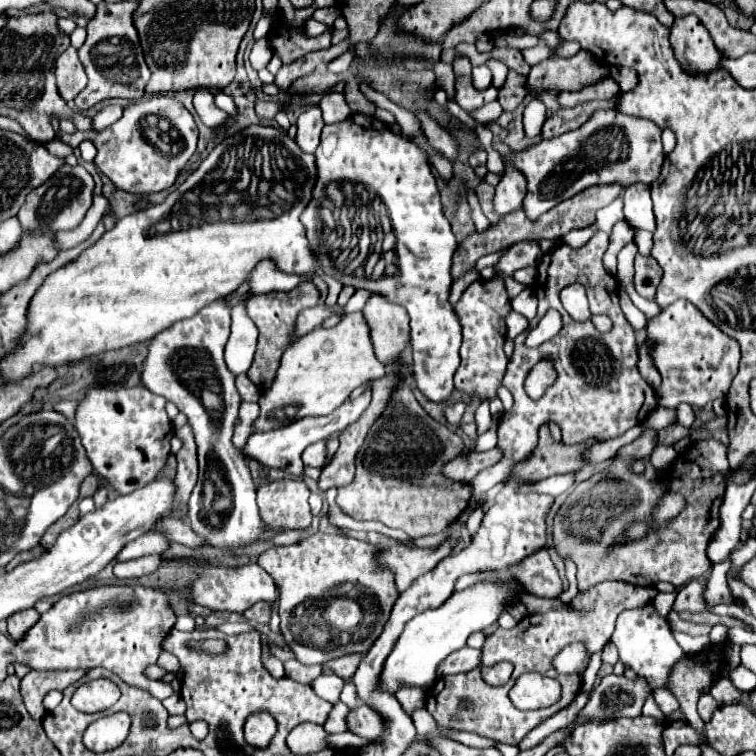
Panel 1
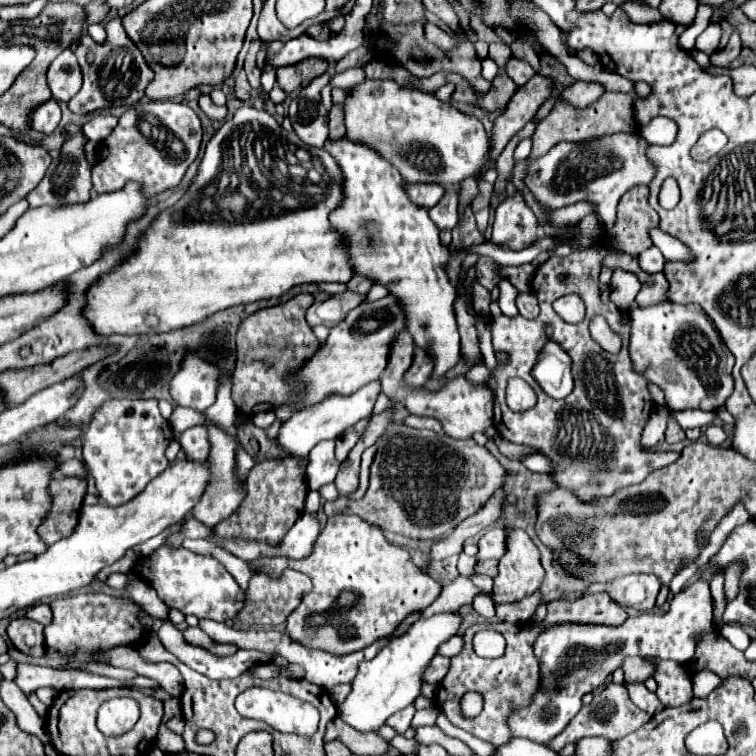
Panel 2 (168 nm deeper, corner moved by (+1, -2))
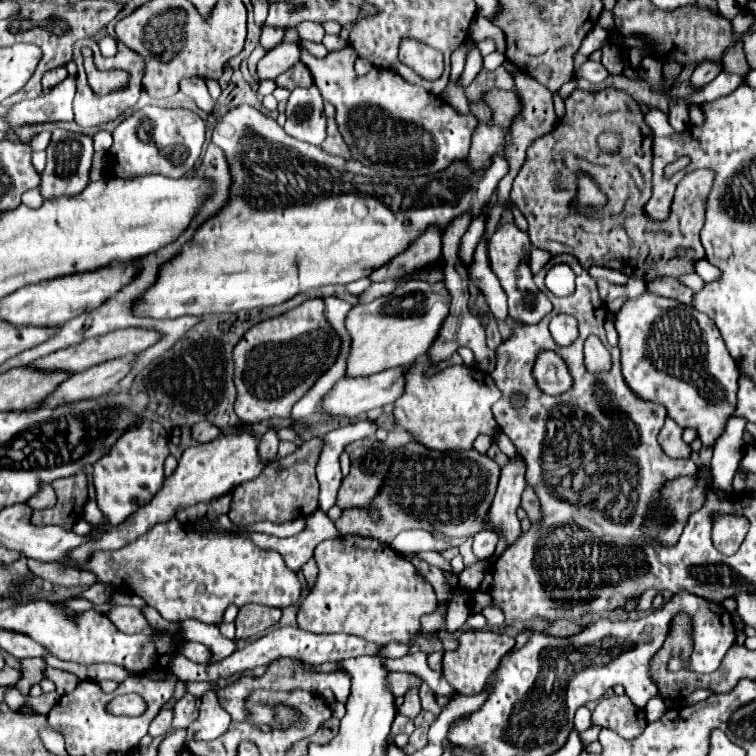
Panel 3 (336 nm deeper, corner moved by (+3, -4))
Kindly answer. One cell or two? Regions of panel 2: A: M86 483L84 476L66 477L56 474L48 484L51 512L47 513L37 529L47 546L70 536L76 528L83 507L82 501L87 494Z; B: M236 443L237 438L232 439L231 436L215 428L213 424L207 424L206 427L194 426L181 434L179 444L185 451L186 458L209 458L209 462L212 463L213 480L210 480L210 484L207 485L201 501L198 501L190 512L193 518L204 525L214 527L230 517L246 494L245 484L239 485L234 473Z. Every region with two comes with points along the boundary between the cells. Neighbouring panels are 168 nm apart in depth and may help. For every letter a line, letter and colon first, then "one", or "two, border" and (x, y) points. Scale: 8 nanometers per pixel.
A: one
B: two, border (207, 427), (210, 444), (209, 457)

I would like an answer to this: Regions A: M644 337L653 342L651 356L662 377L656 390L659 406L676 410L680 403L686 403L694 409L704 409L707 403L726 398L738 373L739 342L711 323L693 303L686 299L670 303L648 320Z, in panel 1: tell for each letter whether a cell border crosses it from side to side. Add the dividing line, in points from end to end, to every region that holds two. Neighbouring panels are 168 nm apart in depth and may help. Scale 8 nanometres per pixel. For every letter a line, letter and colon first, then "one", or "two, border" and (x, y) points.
A: one

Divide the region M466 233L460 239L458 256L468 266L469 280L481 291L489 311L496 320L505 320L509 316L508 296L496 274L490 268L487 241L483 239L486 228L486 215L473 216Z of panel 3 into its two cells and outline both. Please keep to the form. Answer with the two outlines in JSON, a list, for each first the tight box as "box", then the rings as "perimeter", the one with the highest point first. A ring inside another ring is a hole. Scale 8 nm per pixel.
[{"box":[458,215,486,266],"perimeter":[[[486,215],[473,216],[470,223],[466,233],[460,239],[460,249],[458,250],[458,256],[467,266],[471,264],[475,248],[478,246],[480,239],[483,238],[484,229],[486,228]]]},{"box":[468,238,509,320],"perimeter":[[[483,238],[477,244],[473,253],[473,260],[468,266],[469,280],[481,291],[489,311],[496,320],[505,320],[509,316],[508,296],[496,274],[490,268],[490,261],[487,252],[487,241]]]}]

